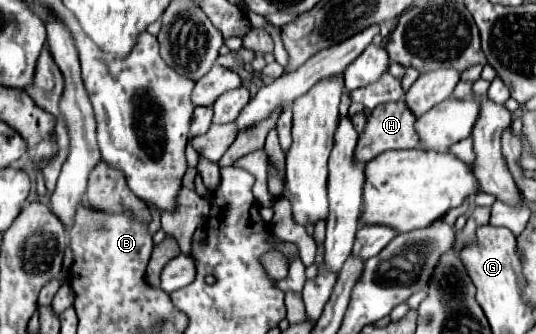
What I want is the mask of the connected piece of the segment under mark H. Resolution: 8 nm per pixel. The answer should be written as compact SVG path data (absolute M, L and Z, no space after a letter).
M403 100L391 104L379 104L367 116L367 126L359 134L355 162L369 162L375 156L397 150L415 148L419 138L415 134L415 116L409 112Z

